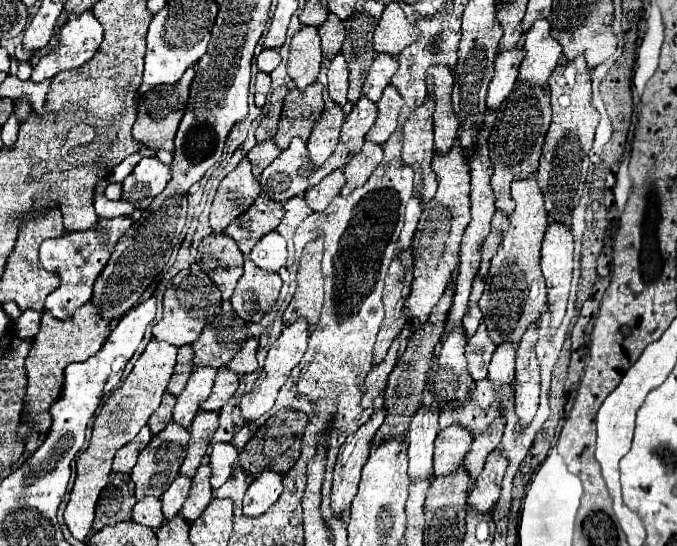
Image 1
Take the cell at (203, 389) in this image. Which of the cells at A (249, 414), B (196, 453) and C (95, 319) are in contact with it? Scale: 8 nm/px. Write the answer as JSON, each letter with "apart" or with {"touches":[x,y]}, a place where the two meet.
{"A":"apart","B":{"touches":[193,418]},"C":"apart"}

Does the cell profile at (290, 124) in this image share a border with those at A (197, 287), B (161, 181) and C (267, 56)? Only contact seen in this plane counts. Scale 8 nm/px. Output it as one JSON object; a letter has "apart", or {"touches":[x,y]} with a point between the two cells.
{"A":"apart","B":"apart","C":"apart"}

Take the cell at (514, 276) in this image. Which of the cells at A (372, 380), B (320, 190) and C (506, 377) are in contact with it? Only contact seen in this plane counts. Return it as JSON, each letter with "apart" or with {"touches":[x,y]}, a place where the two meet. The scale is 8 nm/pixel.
{"A":"apart","B":"apart","C":{"touches":[508,341]}}

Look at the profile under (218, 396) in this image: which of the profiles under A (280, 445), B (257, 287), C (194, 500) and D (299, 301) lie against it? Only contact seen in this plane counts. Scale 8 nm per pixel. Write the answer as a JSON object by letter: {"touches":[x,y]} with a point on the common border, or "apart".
{"A":"apart","B":"apart","C":"apart","D":"apart"}

